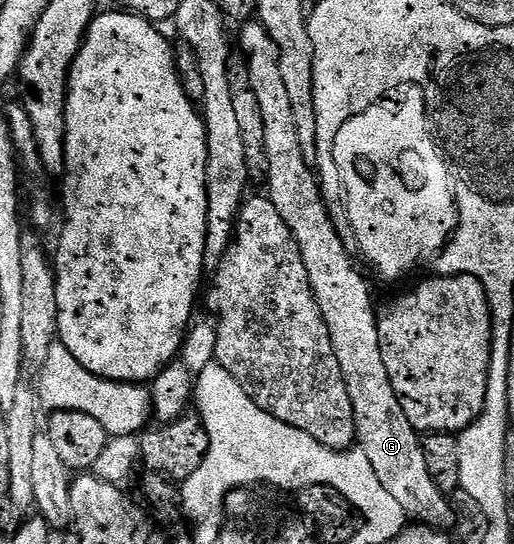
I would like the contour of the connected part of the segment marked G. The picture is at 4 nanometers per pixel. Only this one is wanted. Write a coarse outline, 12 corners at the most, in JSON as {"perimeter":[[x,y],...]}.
{"perimeter":[[240,30],[266,197],[298,240],[356,442],[409,519],[450,502],[378,344],[377,307],[302,156],[278,48]]}

